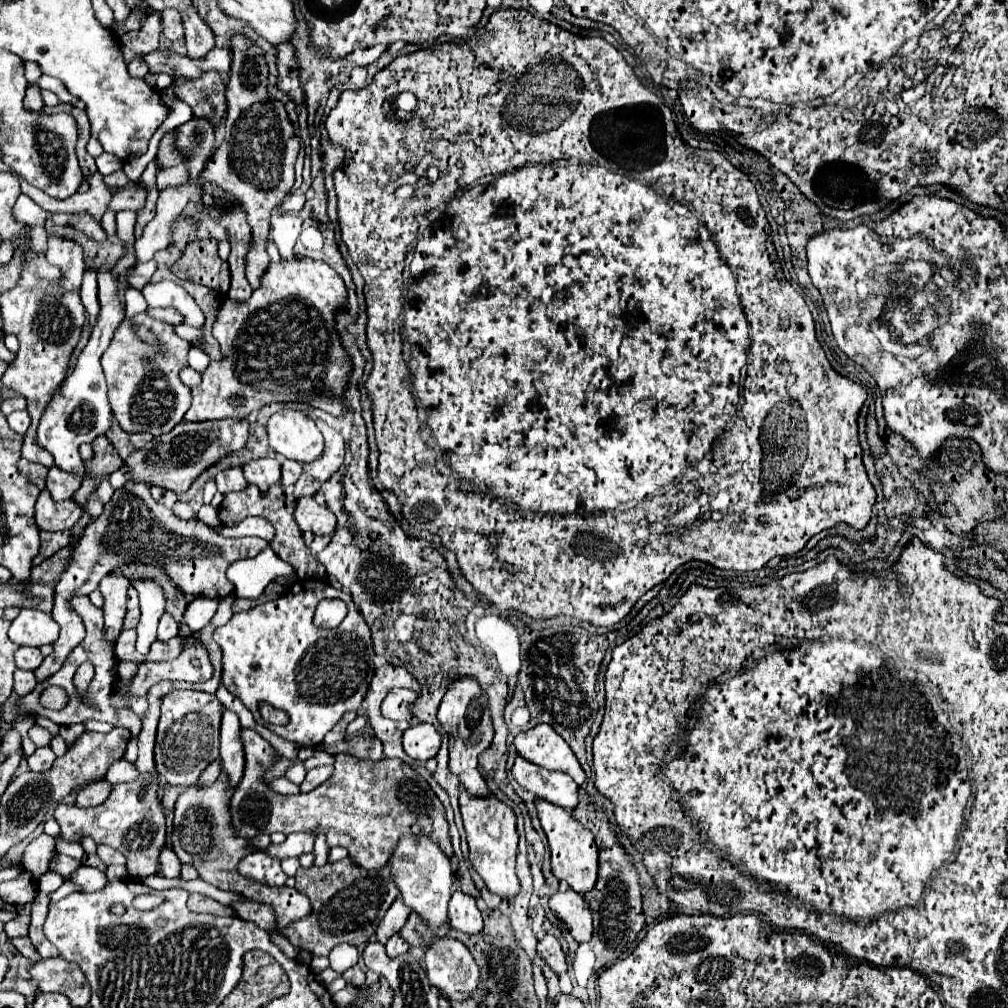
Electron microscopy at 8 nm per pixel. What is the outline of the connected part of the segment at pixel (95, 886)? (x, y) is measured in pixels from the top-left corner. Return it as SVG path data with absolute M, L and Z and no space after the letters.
M81 866L81 868L75 872L75 876L71 878L71 882L79 884L85 892L97 892L97 890L101 890L101 888L105 886L107 876L105 876L101 870L97 870L97 868Z

